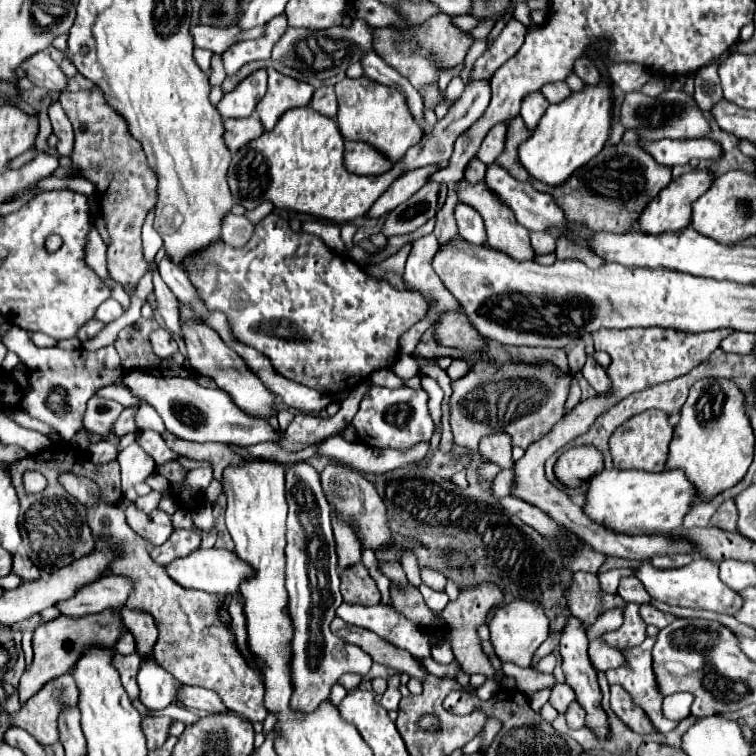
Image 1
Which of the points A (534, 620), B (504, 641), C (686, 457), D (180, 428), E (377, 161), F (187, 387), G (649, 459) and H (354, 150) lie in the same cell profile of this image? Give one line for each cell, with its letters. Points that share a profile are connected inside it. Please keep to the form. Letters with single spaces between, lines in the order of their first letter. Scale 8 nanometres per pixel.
A B
C
D F
E H
G

